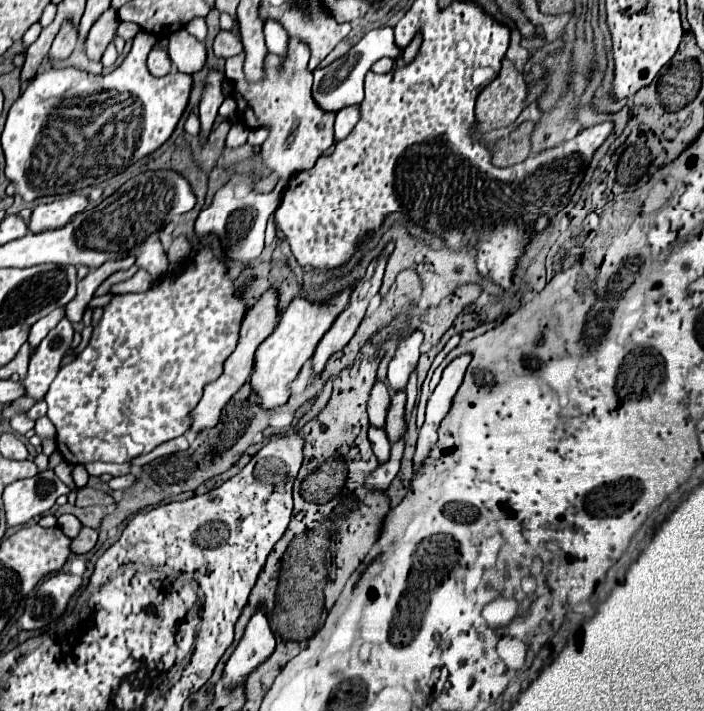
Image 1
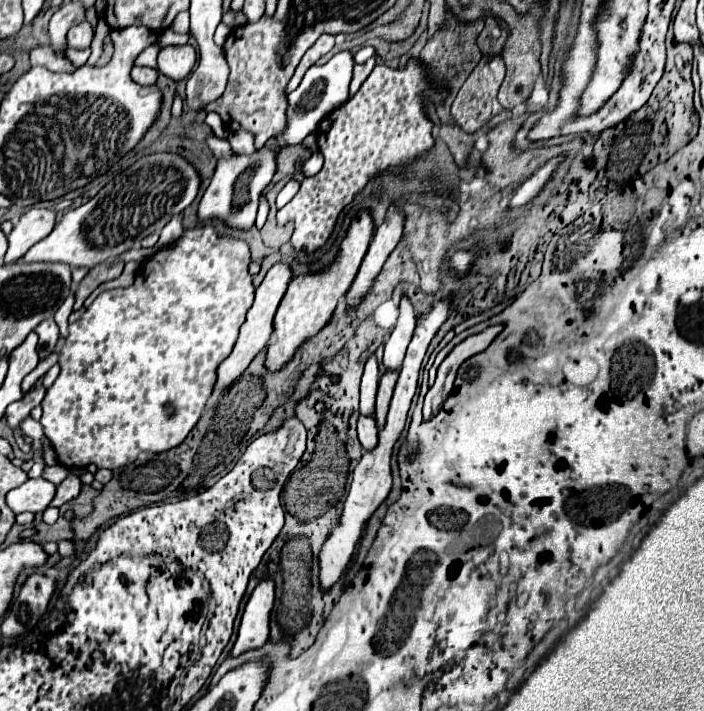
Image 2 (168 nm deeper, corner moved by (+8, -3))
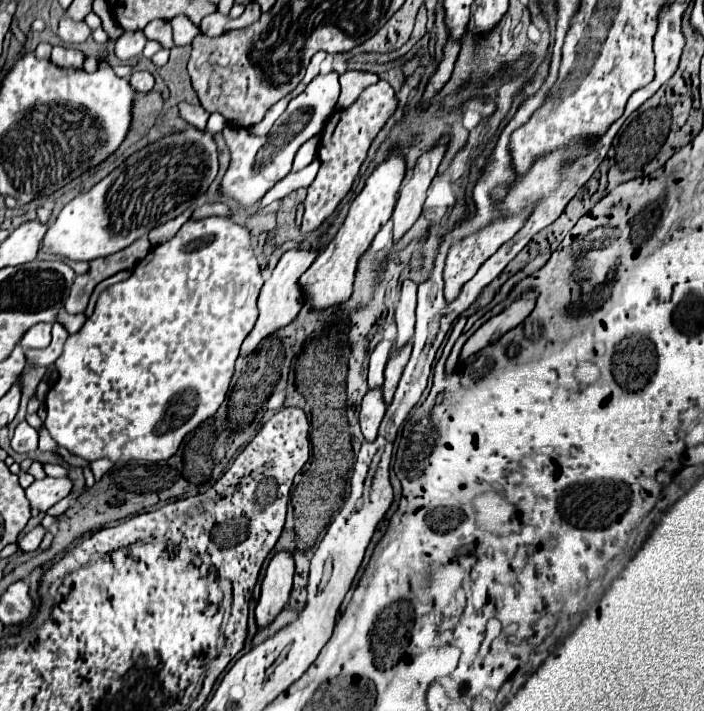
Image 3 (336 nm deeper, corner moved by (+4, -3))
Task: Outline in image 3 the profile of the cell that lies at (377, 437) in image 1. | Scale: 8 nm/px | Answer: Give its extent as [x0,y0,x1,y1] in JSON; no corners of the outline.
[359,389,385,441]

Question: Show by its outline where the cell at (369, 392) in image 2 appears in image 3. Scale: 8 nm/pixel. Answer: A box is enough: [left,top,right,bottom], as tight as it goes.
[369,339,393,389]

